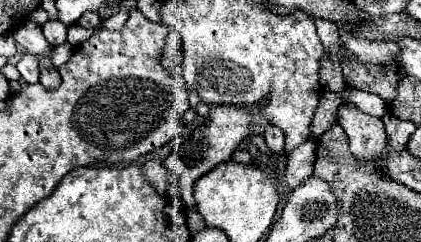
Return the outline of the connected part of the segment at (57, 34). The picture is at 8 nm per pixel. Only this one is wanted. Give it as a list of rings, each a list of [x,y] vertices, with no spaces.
[[[58,20],[48,21],[42,26],[43,34],[51,46],[62,45],[67,41],[67,29]]]

